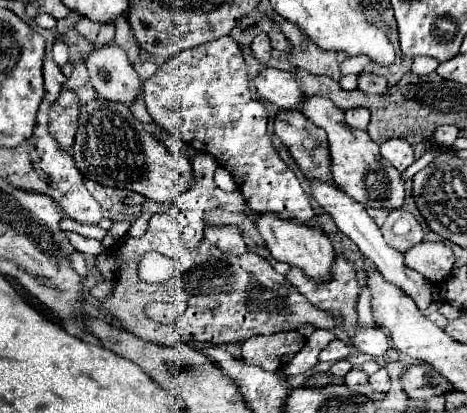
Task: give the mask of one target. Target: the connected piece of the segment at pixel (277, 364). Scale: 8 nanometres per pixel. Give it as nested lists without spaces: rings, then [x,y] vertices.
[[[297,330],[271,334],[271,336],[253,336],[243,342],[243,360],[247,364],[261,366],[269,372],[277,372],[303,346],[305,346],[305,338]]]

